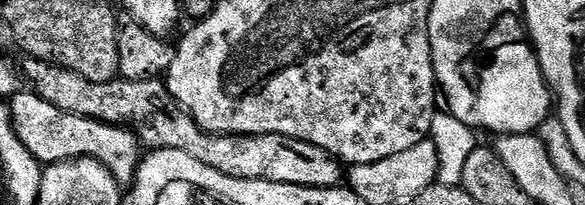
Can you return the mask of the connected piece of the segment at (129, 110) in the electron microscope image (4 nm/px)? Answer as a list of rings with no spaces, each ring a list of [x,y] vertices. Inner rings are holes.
[[[28,58],[25,61],[23,79],[37,96],[66,114],[127,128],[145,149],[182,150],[190,154],[190,158],[198,158],[198,162],[218,170],[218,174],[243,180],[282,182],[307,188],[338,188],[345,179],[346,172],[340,161],[326,150],[298,138],[282,134],[215,136],[212,132],[203,132],[159,79],[134,82],[117,78],[110,82],[90,82],[80,74],[56,64],[47,64],[45,60]]]

